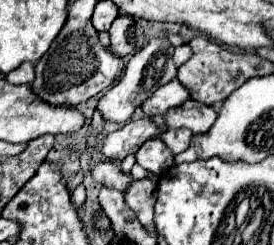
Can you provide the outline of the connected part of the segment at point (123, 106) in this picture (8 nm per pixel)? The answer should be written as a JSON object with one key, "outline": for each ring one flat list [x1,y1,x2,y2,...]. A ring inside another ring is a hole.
{"outline":[[160,37,150,39,138,53,134,53,124,69,122,79,114,87,110,87,106,95,98,101,98,111,102,113,102,117,114,123,128,121,134,109,142,105,142,101,146,101,160,85,166,85,168,81,172,81,176,77,176,65,172,61,172,53,174,53,174,47,170,45,170,41]]}

